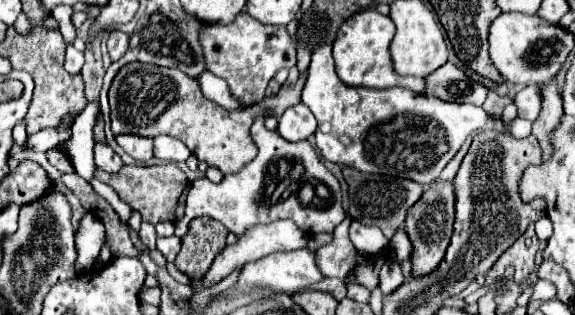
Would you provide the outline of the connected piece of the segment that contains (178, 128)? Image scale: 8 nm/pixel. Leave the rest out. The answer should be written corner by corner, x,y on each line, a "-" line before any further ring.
130,62
124,64
112,80
108,100
112,108
112,132
114,134
138,134
156,138
160,134
174,136
182,140
190,152
198,158
216,166
224,174
234,174
254,160
258,154
256,144
250,136
252,118
262,110
274,110
274,116
280,116
284,108
300,102
300,92
306,82
306,76
300,76
296,86
280,88
276,98
268,98
254,108
246,110
226,110
220,104
208,100
196,78
188,78
182,70
162,68
154,64

